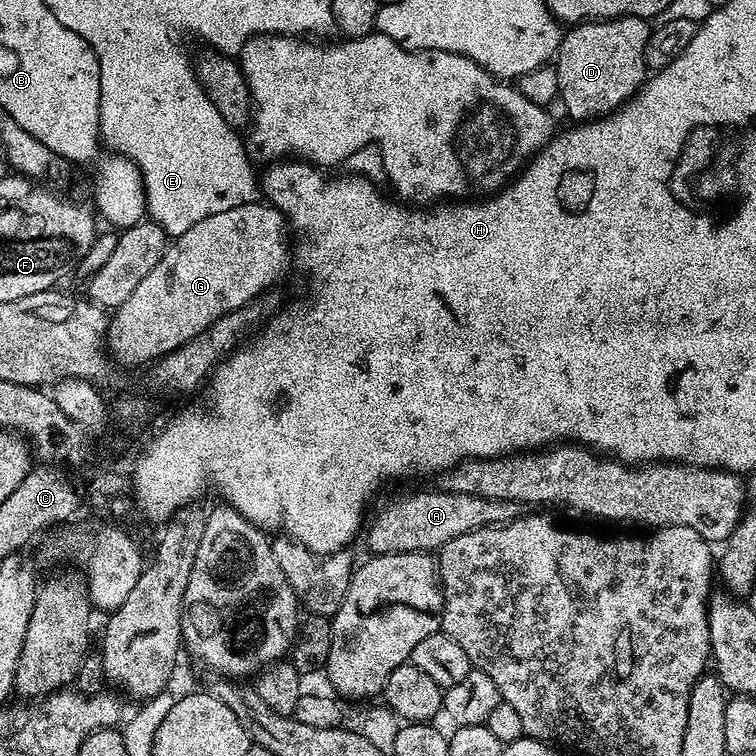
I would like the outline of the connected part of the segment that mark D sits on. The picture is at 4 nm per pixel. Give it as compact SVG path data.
M617 18L573 24L563 33L554 67L558 74L559 103L564 103L573 121L599 120L639 92L650 72L644 57L649 31L647 19Z

